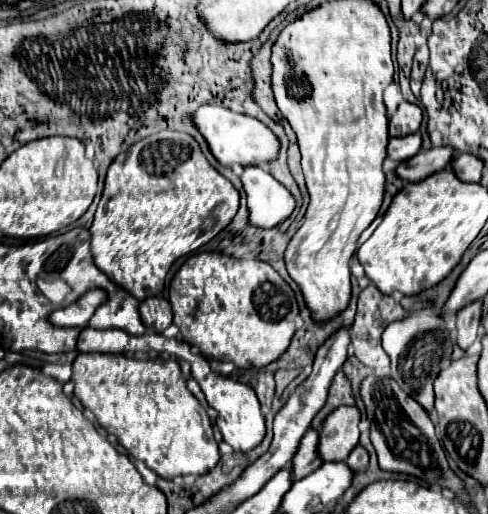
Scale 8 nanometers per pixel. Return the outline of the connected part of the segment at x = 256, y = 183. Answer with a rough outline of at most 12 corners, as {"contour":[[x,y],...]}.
{"contour":[[260,166],[240,180],[252,224],[270,228],[292,214],[292,194]]}

